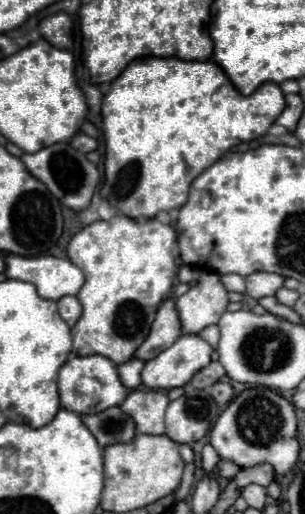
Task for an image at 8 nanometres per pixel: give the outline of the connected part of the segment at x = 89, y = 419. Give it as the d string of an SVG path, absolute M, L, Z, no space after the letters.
M112 406L98 414L84 414L82 422L102 448L112 444L128 444L136 436L136 422L130 414L122 412L120 406Z

